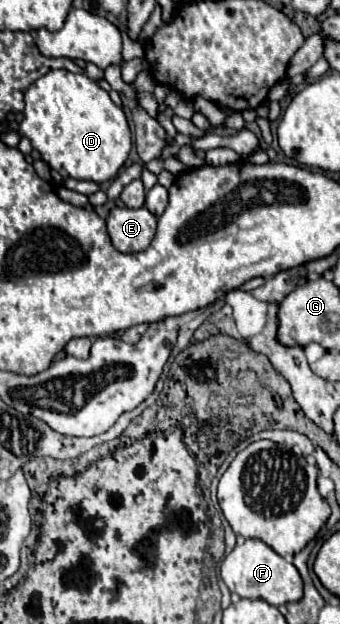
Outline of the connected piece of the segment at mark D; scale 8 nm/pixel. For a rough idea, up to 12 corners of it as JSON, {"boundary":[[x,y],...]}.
{"boundary":[[51,70],[19,128],[63,178],[107,182],[131,150],[95,80]]}

